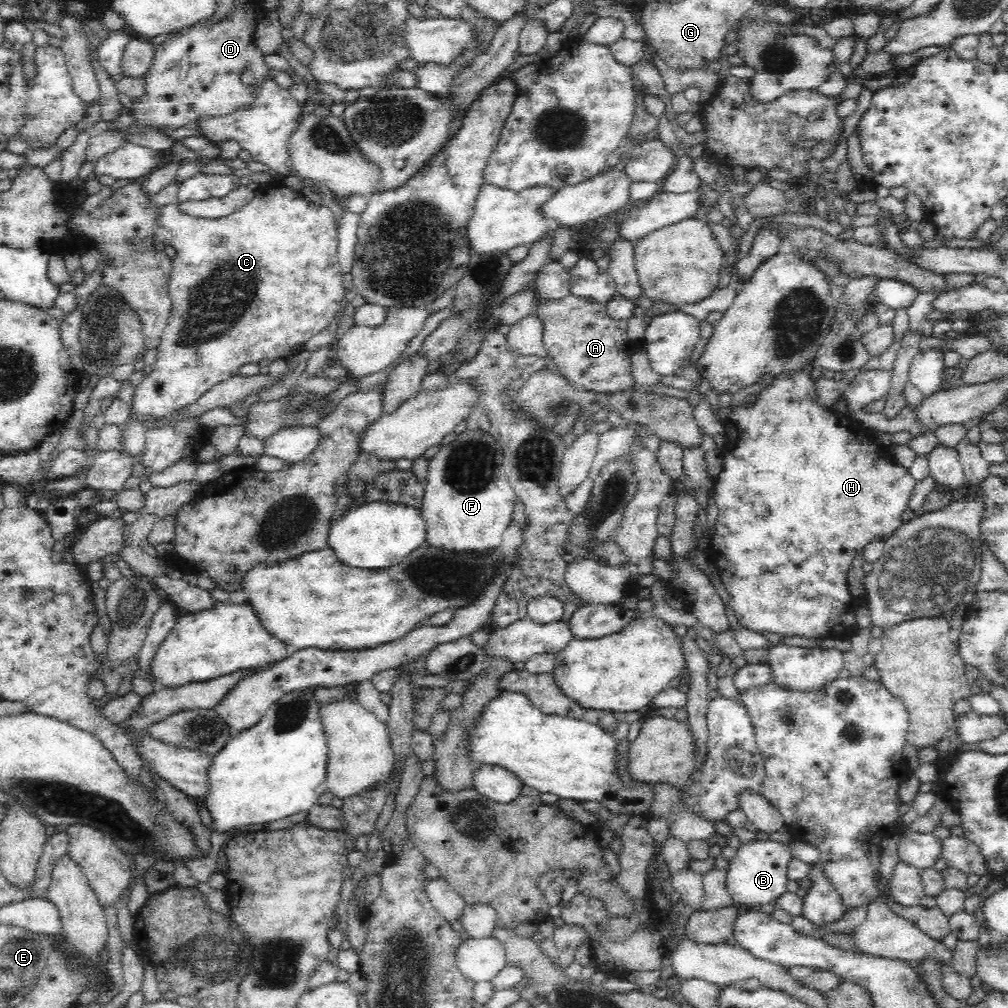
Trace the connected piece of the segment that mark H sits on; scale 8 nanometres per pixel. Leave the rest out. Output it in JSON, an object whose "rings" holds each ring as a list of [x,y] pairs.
{"rings":[[[808,366],[802,373],[782,376],[774,381],[774,387],[757,395],[757,402],[751,407],[736,407],[728,416],[734,423],[734,431],[728,430],[728,442],[721,447],[723,454],[723,468],[714,479],[714,506],[718,508],[718,516],[715,524],[715,532],[711,536],[708,545],[710,557],[714,558],[714,568],[722,580],[722,584],[728,592],[731,605],[738,622],[743,628],[754,632],[772,632],[780,638],[804,638],[804,640],[826,640],[826,638],[842,638],[850,634],[856,628],[856,612],[840,612],[850,610],[854,603],[859,601],[852,598],[846,574],[850,570],[852,560],[856,554],[863,552],[864,546],[874,540],[886,541],[903,523],[902,512],[908,508],[908,499],[916,481],[911,477],[908,469],[900,467],[888,461],[883,461],[883,446],[866,440],[862,436],[864,427],[857,426],[850,419],[837,415],[833,410],[820,406],[816,401],[814,383],[811,380],[810,371],[815,368]]]}

